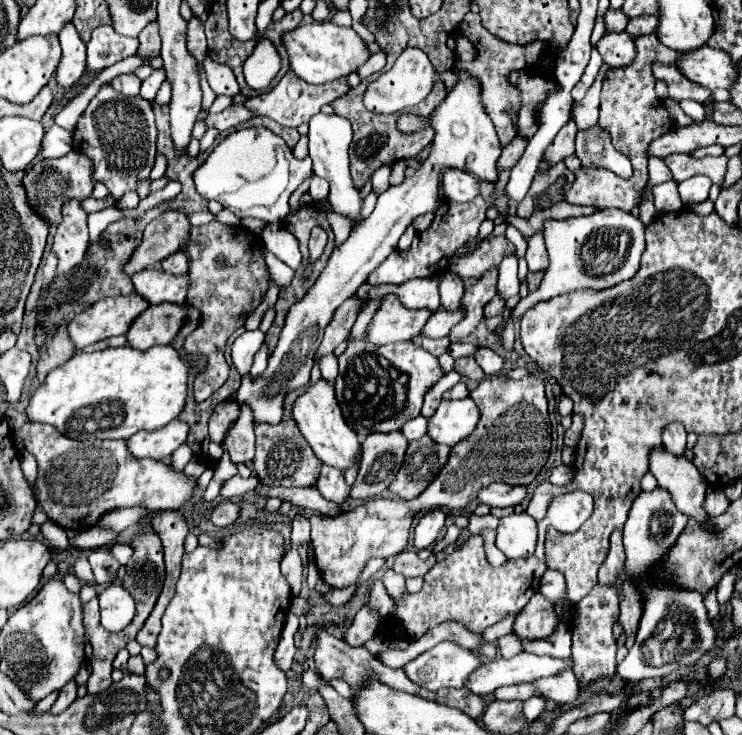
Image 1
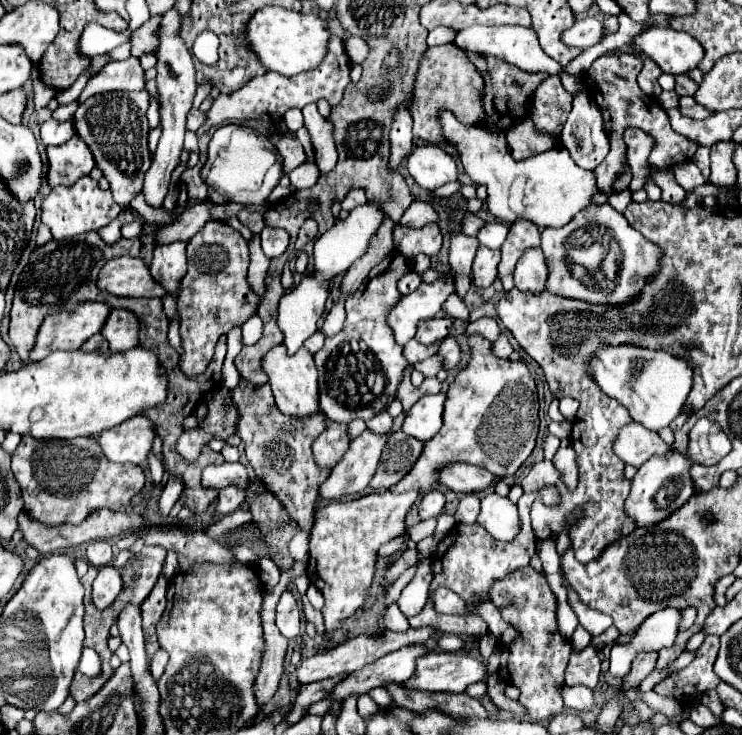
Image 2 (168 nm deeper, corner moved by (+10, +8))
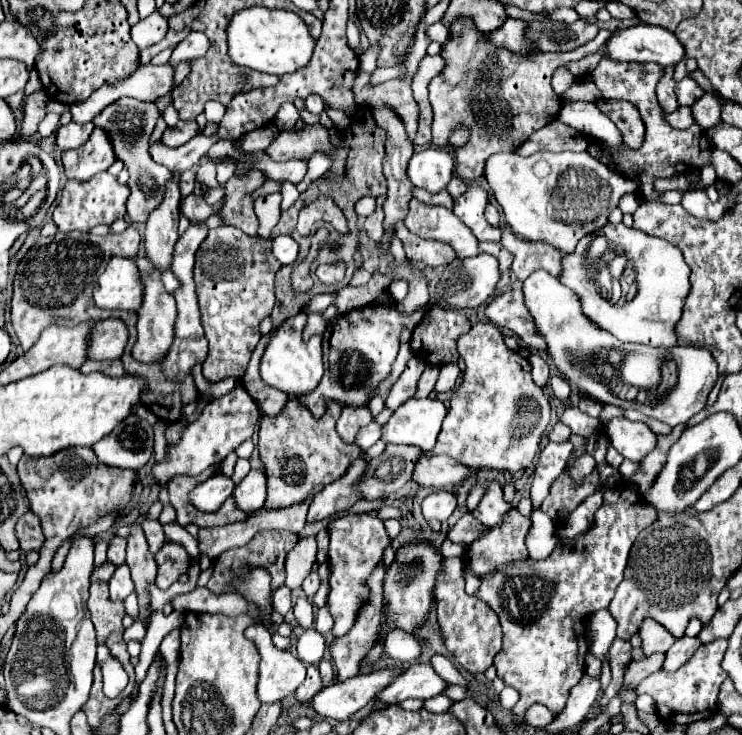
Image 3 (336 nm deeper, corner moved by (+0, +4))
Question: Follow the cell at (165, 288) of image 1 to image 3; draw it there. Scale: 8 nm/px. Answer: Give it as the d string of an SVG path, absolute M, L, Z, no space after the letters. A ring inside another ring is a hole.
M113 257L93 289L93 303L99 309L137 311L141 301L143 285L137 265L131 259Z

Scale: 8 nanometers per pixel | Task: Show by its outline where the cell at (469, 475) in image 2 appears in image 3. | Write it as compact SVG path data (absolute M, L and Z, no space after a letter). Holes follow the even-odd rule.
M421 453L419 461L415 463L413 481L421 487L433 487L433 489L453 489L459 481L463 481L473 469L457 463L455 459L447 455L433 455L427 457Z

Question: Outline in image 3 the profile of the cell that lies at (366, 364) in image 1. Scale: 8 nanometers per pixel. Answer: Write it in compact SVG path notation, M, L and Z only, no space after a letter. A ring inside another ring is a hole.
M367 305L345 315L335 315L327 323L327 331L323 337L323 361L325 375L321 383L303 397L301 405L305 405L317 419L325 413L325 401L337 399L341 405L367 405L369 393L377 387L391 371L391 365L399 351L399 333L401 327L413 329L425 315L425 309L409 317L401 317L395 307L383 309L377 305Z

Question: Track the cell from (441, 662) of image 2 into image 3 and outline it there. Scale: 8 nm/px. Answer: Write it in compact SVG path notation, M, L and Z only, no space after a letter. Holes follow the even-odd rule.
M413 663L407 667L407 671L399 673L379 697L375 697L381 703L401 703L409 697L415 699L431 699L439 693L443 693L447 683L435 673L435 669L429 663Z

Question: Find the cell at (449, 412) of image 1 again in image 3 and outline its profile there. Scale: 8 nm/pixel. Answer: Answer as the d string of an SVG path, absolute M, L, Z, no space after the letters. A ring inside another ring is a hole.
M409 399L399 405L383 425L381 439L385 443L417 445L423 451L431 451L445 415L447 409L437 399Z

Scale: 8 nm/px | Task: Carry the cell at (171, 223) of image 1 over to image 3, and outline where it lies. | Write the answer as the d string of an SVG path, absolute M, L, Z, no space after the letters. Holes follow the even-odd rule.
M249 169L245 177L231 177L225 183L225 207L221 211L225 225L235 225L247 235L257 235L257 217L251 193L267 181L259 169Z

